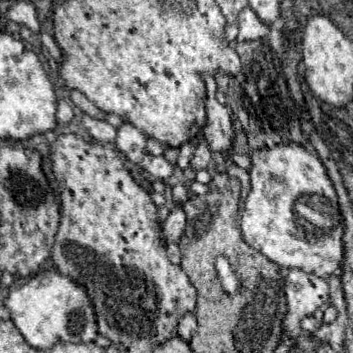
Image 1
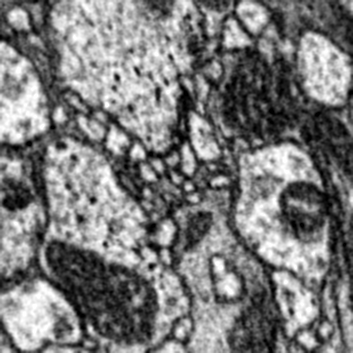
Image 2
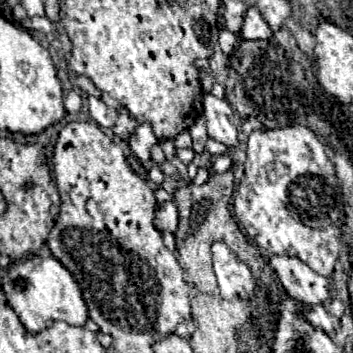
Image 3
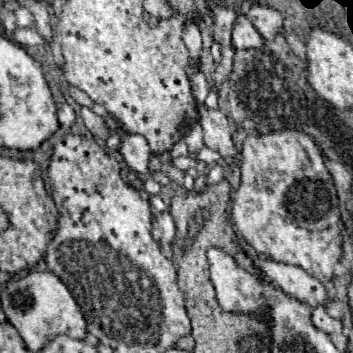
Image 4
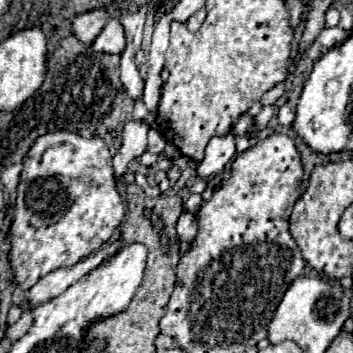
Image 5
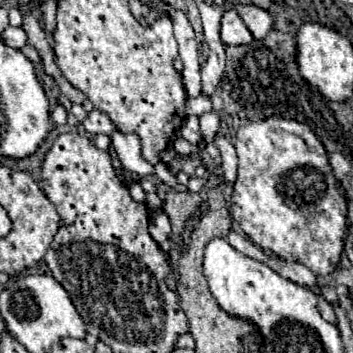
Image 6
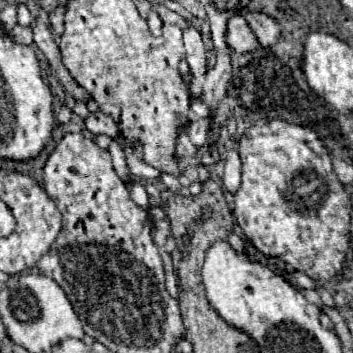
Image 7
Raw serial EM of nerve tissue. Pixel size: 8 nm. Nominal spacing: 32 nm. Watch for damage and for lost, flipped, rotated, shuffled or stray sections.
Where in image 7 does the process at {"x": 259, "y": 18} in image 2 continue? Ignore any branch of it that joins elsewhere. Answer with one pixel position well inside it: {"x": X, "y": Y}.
{"x": 266, "y": 30}

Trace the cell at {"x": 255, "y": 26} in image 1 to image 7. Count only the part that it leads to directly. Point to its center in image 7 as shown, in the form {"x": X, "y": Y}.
{"x": 239, "y": 36}

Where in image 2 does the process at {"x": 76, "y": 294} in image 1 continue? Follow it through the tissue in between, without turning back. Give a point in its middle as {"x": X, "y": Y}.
{"x": 34, "y": 315}

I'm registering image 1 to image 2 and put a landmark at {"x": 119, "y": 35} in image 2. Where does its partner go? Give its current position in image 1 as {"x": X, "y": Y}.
{"x": 133, "y": 36}

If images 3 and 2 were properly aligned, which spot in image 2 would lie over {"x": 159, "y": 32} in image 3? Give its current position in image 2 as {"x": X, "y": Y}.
{"x": 140, "y": 47}

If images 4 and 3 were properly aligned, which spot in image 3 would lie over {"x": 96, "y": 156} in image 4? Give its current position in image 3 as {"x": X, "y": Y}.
{"x": 100, "y": 144}

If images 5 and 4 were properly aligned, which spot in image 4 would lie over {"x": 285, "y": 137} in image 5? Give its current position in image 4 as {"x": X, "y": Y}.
{"x": 65, "y": 137}

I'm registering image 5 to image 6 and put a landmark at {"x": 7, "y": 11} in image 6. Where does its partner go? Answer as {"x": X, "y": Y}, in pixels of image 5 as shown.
{"x": 339, "y": 10}

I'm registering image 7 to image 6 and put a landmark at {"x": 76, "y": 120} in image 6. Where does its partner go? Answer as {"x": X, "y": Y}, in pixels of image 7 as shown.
{"x": 81, "y": 121}

